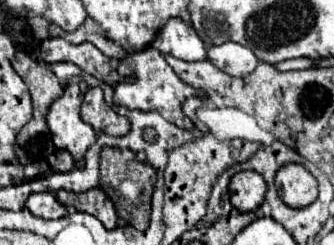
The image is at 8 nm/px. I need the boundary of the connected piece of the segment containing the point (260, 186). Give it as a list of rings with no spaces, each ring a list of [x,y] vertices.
[[[240,171],[230,181],[230,203],[240,213],[256,211],[264,203],[266,181],[256,171]]]

